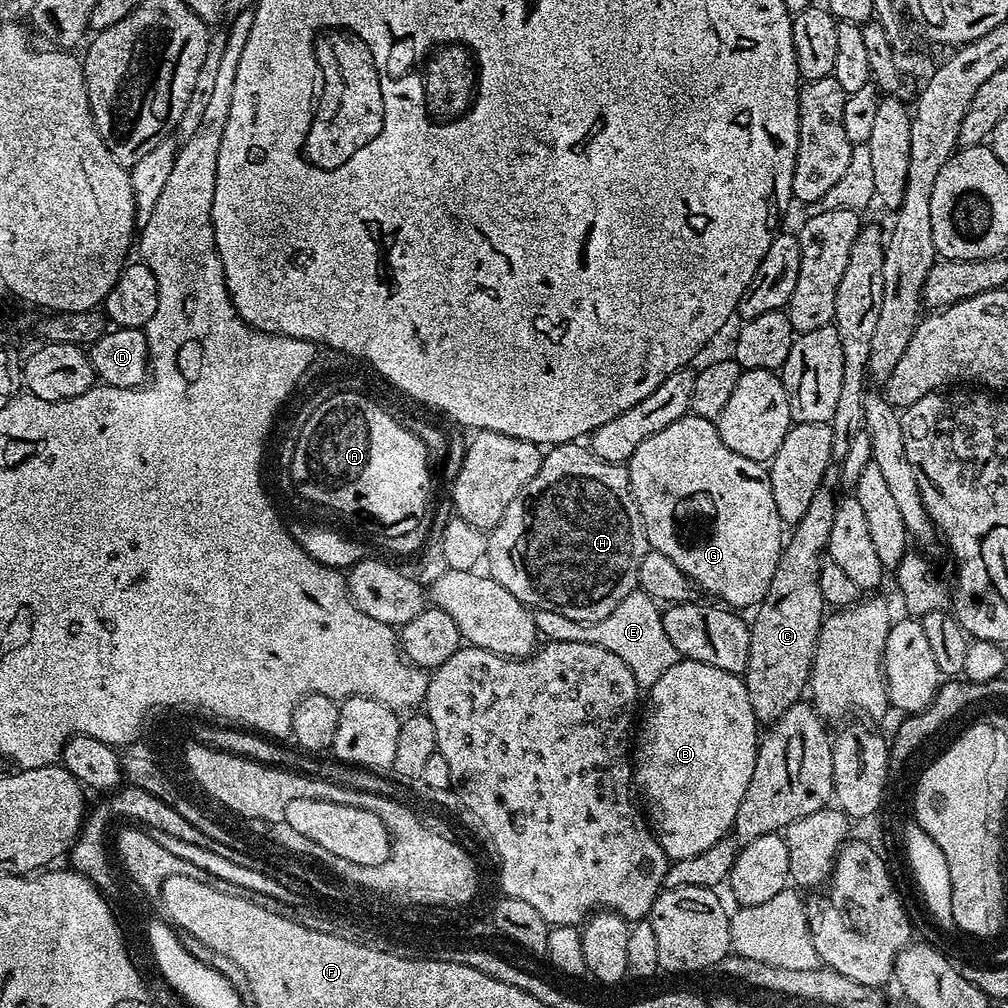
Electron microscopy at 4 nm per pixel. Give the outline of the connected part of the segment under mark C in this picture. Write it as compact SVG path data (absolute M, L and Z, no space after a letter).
M830 466L824 474L823 486L814 494L806 514L791 529L784 550L780 554L778 570L770 578L770 590L755 609L756 621L750 627L750 662L742 674L746 690L750 694L750 706L757 721L777 720L790 706L805 695L815 658L820 628L826 617L826 605L820 585L820 566L826 556L830 530L834 526L834 514L838 503L828 488L836 488L840 482L840 469Z

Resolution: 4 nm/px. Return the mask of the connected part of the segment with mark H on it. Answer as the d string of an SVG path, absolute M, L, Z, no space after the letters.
M580 442L557 444L549 447L543 453L538 466L538 474L534 474L534 478L530 478L530 482L526 482L526 486L522 486L518 498L514 498L514 502L510 502L510 506L506 506L506 514L502 514L498 526L494 526L487 533L486 565L488 564L488 568L486 568L486 572L506 590L510 590L510 594L514 594L514 598L518 598L522 603L527 604L529 609L554 610L554 614L574 618L574 622L597 624L599 620L611 614L614 606L618 606L618 602L622 602L622 598L626 598L630 593L637 591L638 588L638 551L636 552L636 544L632 541L634 501L627 467L624 464L606 462L595 456L591 447L584 445L583 448L582 445L583 443Z

